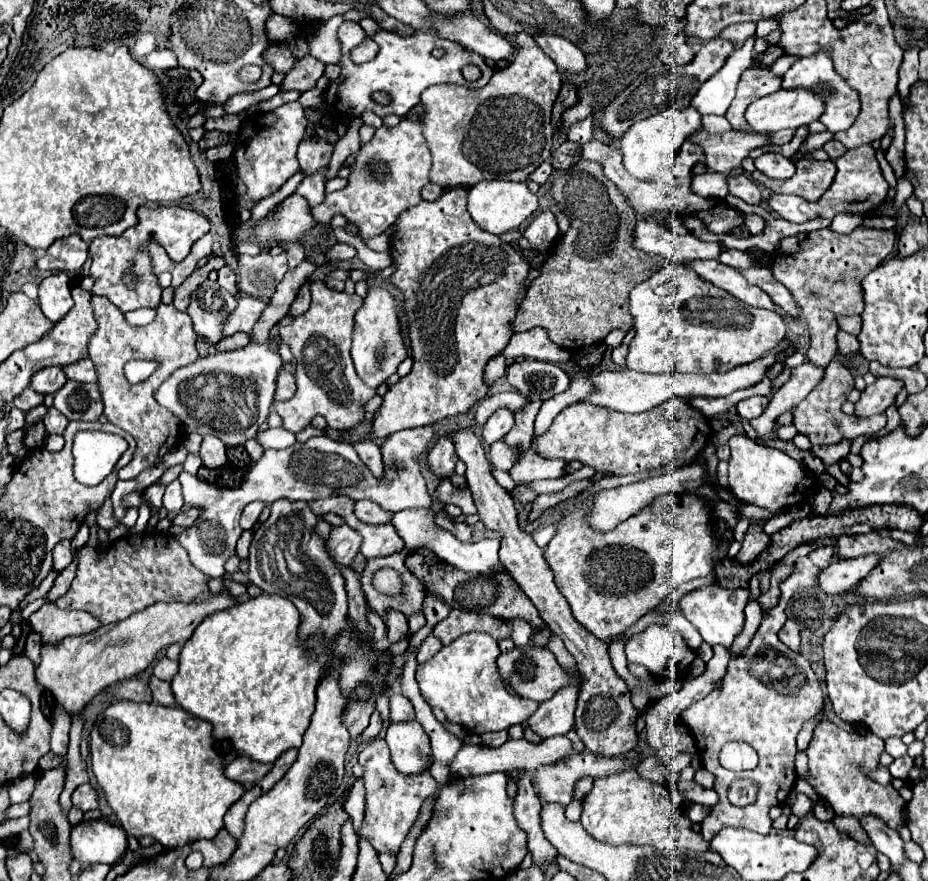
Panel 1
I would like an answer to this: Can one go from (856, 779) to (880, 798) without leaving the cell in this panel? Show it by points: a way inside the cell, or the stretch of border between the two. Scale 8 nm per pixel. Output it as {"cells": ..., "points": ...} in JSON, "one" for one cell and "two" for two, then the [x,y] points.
{"cells":"one","points":[[880,791]]}

